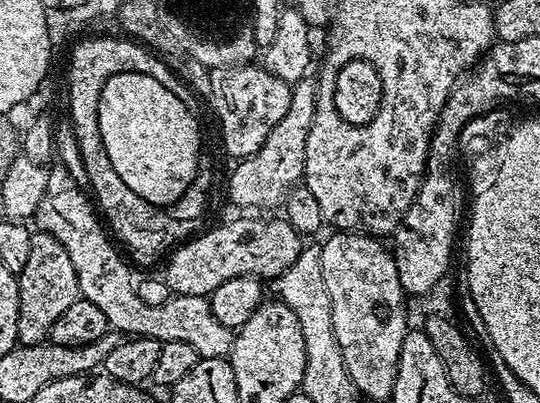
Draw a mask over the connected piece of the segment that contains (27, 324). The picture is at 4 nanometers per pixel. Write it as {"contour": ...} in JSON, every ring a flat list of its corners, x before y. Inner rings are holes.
{"contour":[[33,232,30,239,30,259,18,274,18,335,21,345,38,345,49,340,54,323,70,308,70,303,81,300,78,275,70,255,54,235]]}

